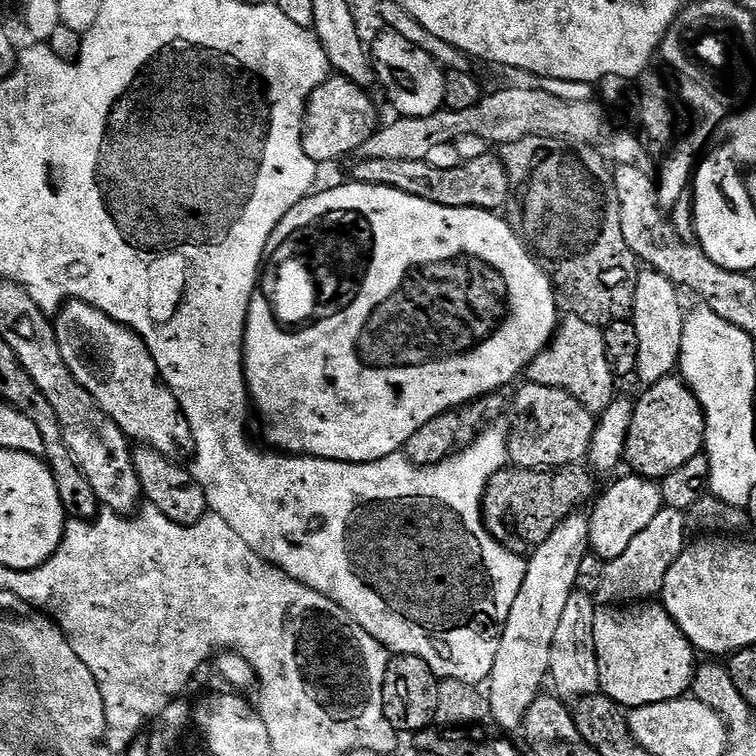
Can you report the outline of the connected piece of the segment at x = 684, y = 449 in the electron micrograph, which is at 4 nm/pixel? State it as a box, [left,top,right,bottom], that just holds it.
[623,374,704,482]

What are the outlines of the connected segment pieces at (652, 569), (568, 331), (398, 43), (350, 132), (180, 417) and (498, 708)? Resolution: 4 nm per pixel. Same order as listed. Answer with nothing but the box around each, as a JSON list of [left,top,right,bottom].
[[598,507,689,606],[524,314,614,414],[370,32,446,117],[300,74,376,166],[54,300,194,461],[486,514,589,729]]

